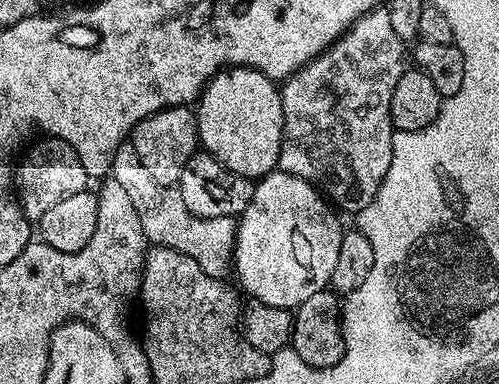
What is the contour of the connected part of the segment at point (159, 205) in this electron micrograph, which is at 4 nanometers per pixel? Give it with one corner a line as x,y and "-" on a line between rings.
130,143
123,144
115,152
109,173
129,194
129,200
141,219
141,227
151,245
169,247
173,251
189,255
189,259
197,259
203,270
214,277
222,278
226,269
228,272
235,251
236,218
205,219
193,215
193,211
185,207
185,199
181,199
181,191
176,186
159,185
157,179
153,179
153,175
149,175
149,171
141,167
141,159
137,159
137,151
133,151

